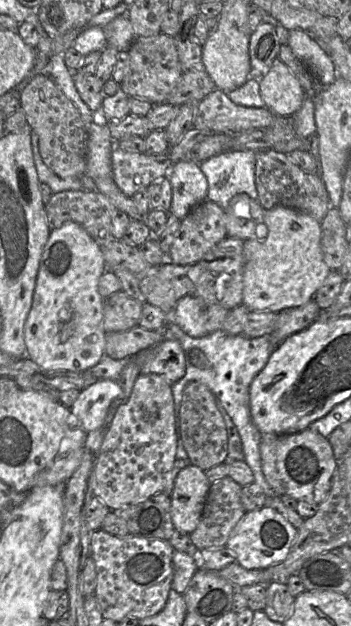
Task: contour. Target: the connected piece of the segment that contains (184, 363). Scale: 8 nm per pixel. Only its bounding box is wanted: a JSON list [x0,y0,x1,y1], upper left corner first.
[135,323,276,500]

